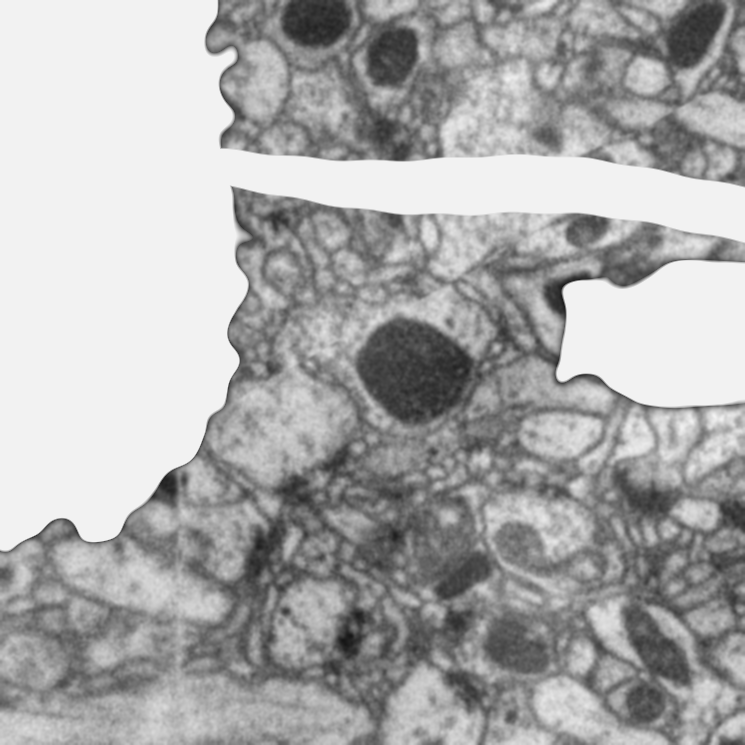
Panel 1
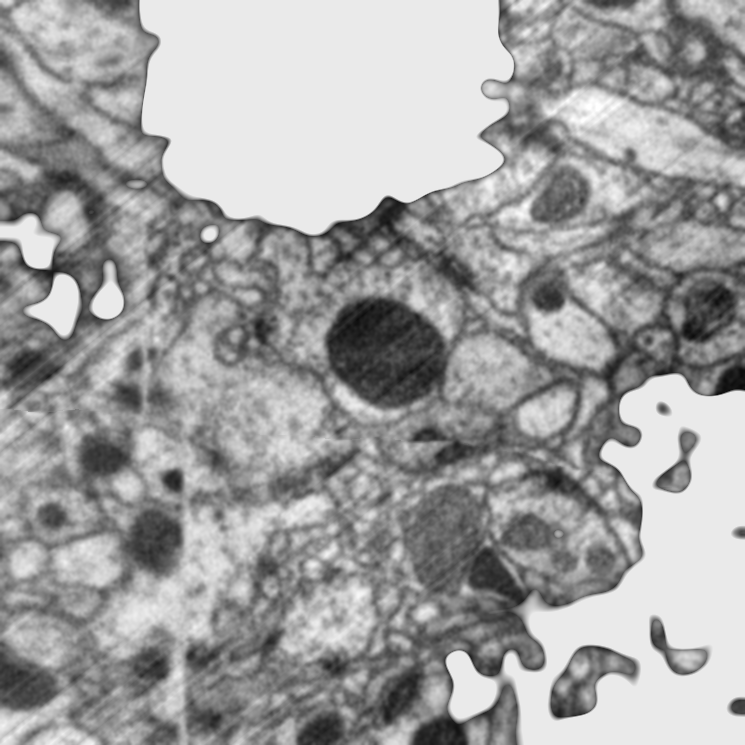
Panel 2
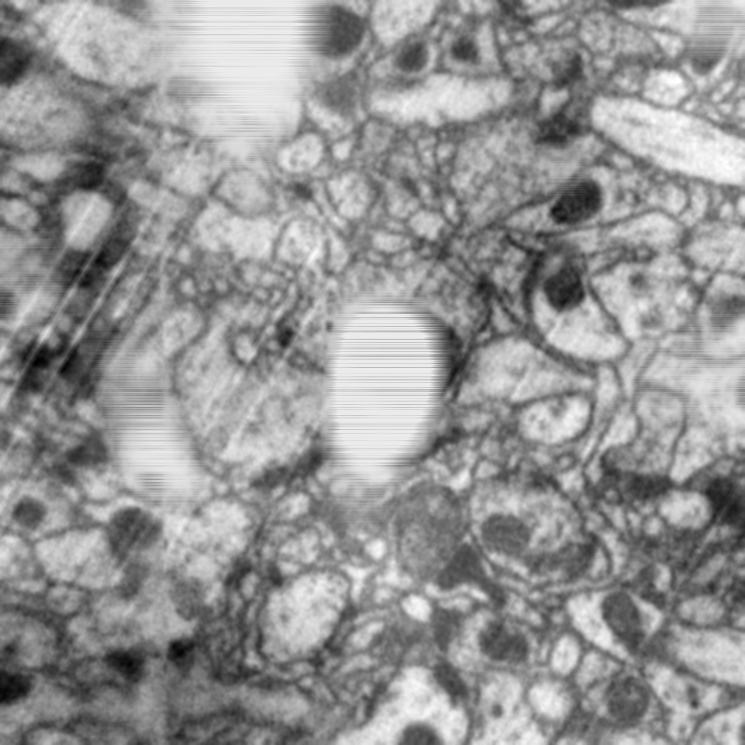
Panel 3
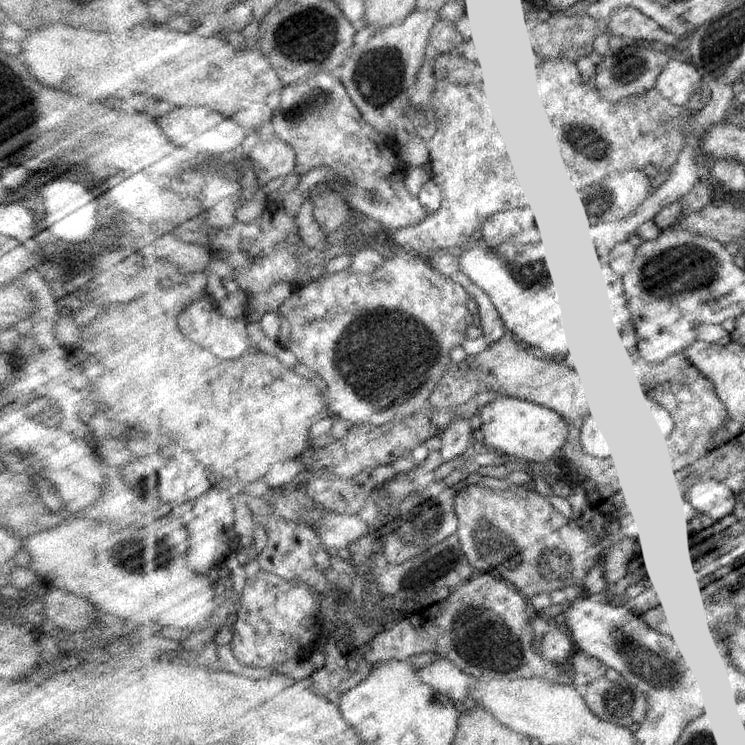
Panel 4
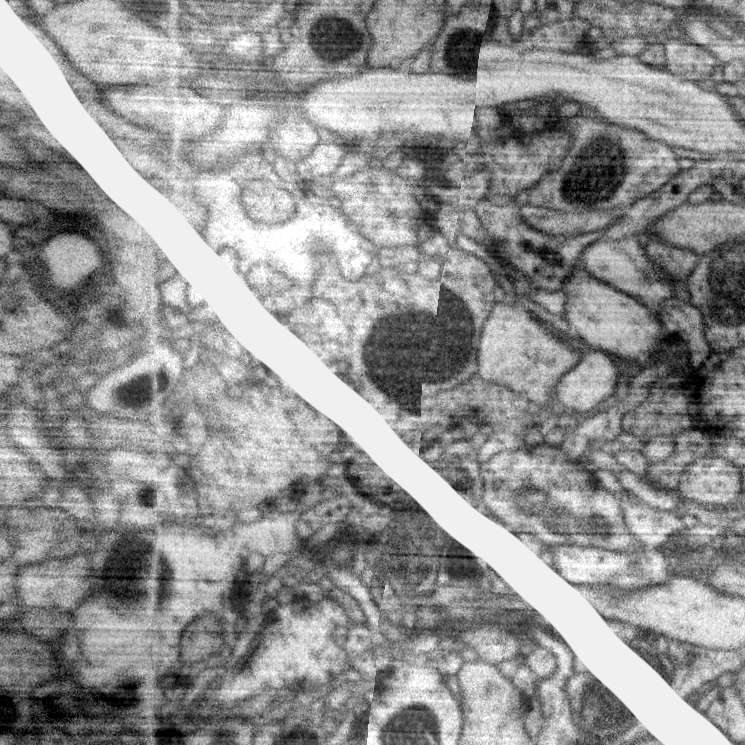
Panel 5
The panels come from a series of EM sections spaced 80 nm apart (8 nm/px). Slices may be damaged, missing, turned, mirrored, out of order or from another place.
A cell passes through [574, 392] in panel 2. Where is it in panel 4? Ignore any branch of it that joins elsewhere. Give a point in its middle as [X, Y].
[523, 430]

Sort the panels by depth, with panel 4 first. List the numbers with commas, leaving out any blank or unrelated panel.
4, 1, 3, 2, 5

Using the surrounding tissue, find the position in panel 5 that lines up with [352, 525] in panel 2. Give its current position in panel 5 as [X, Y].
[320, 549]

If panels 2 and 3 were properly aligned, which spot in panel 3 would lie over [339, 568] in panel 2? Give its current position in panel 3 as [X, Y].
[319, 566]

